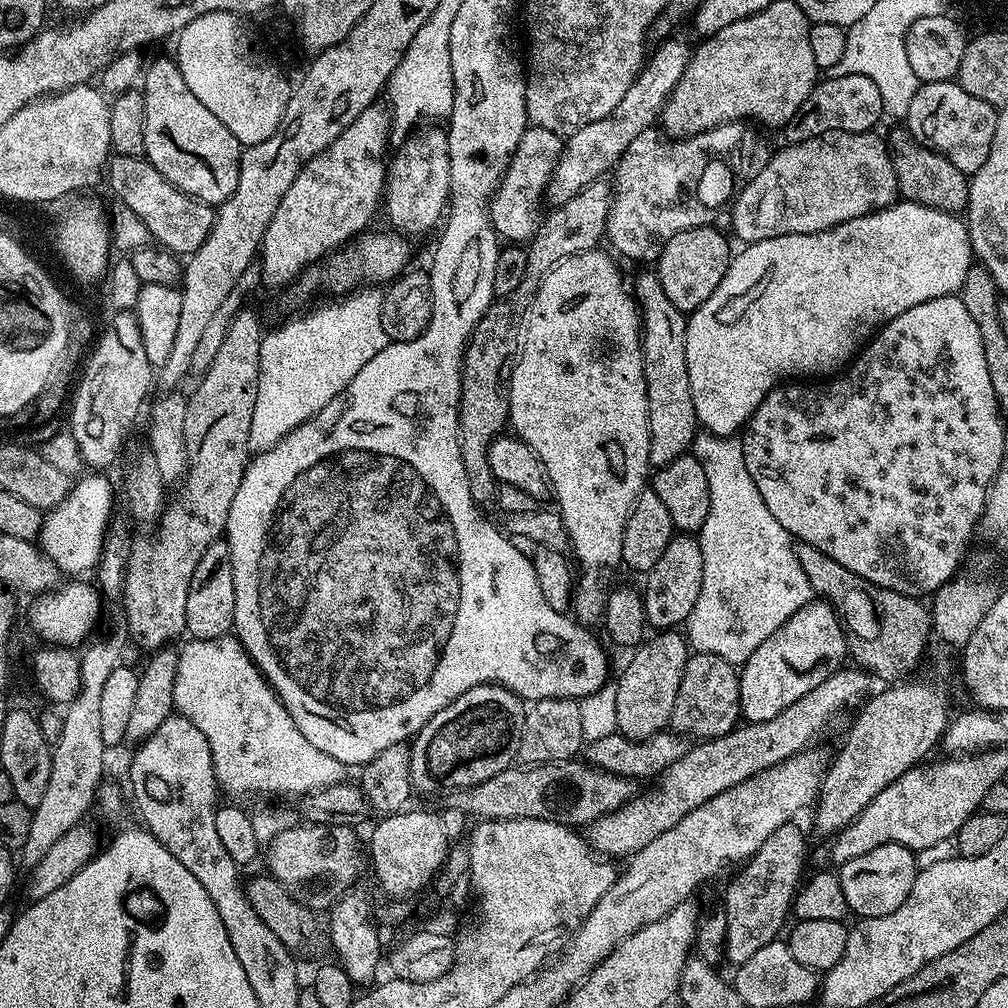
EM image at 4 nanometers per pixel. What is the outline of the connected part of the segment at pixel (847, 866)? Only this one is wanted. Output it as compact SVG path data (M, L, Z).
M883 844L874 846L867 854L839 865L838 875L842 882L842 894L846 896L849 913L860 918L878 918L898 910L914 886L918 871L917 853L901 844Z

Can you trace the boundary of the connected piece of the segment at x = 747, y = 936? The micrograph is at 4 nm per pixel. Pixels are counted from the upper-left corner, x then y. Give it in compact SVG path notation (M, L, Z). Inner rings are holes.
M789 822L778 826L778 830L774 830L766 842L762 842L760 849L748 857L741 867L745 868L724 888L724 954L727 963L732 963L732 966L747 962L755 952L762 950L762 946L774 942L785 931L784 919L789 919L792 902L805 875L804 855L808 852L804 832L798 825Z

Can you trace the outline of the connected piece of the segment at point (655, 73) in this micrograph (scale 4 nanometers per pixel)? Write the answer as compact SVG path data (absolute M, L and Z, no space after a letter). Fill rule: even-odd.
M665 39L653 56L651 53L630 90L626 90L626 98L622 98L622 102L614 106L611 116L598 122L590 122L590 126L582 126L582 130L564 140L564 150L548 183L546 200L549 205L570 202L570 198L574 198L578 190L586 190L590 182L605 179L615 169L622 154L626 154L626 146L630 146L630 142L634 142L634 138L638 138L642 130L653 127L659 121L674 86L678 86L686 70L690 55L690 44L688 48L686 41L672 39Z

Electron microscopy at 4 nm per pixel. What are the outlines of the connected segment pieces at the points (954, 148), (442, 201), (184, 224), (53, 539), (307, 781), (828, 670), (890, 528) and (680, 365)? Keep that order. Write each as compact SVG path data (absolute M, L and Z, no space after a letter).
M939 80L929 84L921 83L914 94L914 102L910 102L910 110L906 117L906 127L912 138L922 146L934 149L942 158L954 162L958 170L971 174L982 170L986 158L990 158L990 142L994 142L997 109L991 104L982 102L982 98L974 98L974 94L966 94L959 82Z
M424 126L413 131L408 139L399 145L400 148L391 157L386 168L384 181L383 211L388 211L388 220L393 229L405 238L424 236L432 227L445 219L446 209L450 204L450 150L448 149L448 133L440 126Z
M113 155L106 168L106 184L112 187L119 203L125 208L134 210L142 222L146 222L149 237L162 249L175 254L197 252L206 242L212 224L216 220L213 205L204 204L178 190L145 158L139 156Z
M104 474L96 475L100 476L84 476L80 481L76 480L65 500L45 515L44 525L40 527L38 547L58 565L61 573L91 573L100 562L104 537L108 535L108 526L114 519L112 503L116 496Z
M235 635L205 640L189 639L187 643L185 648L179 649L178 674L174 678L175 711L194 722L194 726L206 734L216 779L223 791L225 788L236 796L261 792L264 796L303 798L321 788L339 784L347 777L344 775L350 772L349 765L338 762L338 758L330 758L330 754L322 754L318 746L302 738L302 730L294 726L294 718L290 718L286 706Z
M810 602L790 617L784 625L739 669L740 674L740 715L747 723L766 722L786 706L798 702L802 694L810 694L818 682L826 678L845 663L848 643L844 637L844 627L827 602Z
M959 295L934 298L930 302L922 302L922 306L910 306L906 314L898 314L898 318L884 325L847 365L844 374L841 380L817 383L820 384L817 388L807 388L804 382L788 382L768 392L742 432L746 470L750 470L750 478L754 478L758 494L762 494L762 502L770 506L770 514L774 514L774 518L778 518L778 522L782 522L784 529L799 543L818 546L822 554L830 554L830 558L846 566L846 570L886 590L898 590L917 598L927 597L952 579L961 567L960 559L968 548L968 539L977 531L988 488L994 474L998 474L998 466L1006 450L1005 417L996 402L990 370L986 370L982 334L978 334L978 325L974 318L970 318L970 310L962 306Z
M648 270L644 272L636 280L636 288L634 284L634 295L638 301L638 307L642 313L642 343L644 345L644 377L646 378L646 398L648 399L648 429L650 430L650 454L648 455L648 463L653 469L666 466L670 462L674 462L674 458L685 455L693 447L694 441L698 435L698 421L696 419L696 411L694 410L694 398L690 394L690 374L686 370L686 326L688 321L685 313L678 310L678 306L674 306L674 302L670 302L670 298L666 298L666 290L662 290L662 282L657 278L655 271Z

